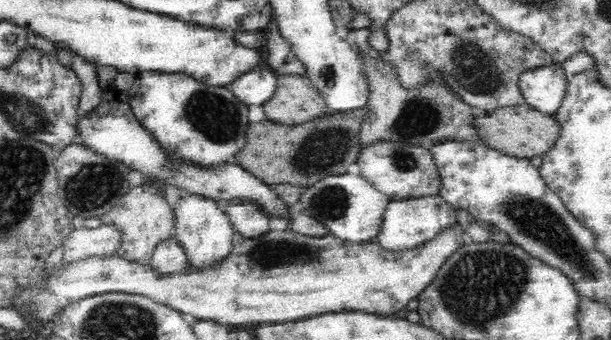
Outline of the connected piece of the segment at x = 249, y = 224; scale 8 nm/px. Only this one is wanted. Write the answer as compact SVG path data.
M229 204L227 213L232 222L233 231L244 239L262 238L273 227L266 213L262 213L256 206L243 206L242 204Z

